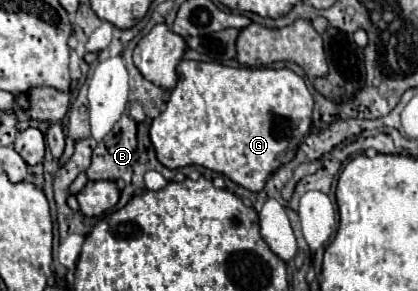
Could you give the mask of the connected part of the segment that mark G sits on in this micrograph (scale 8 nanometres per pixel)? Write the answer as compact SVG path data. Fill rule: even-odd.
M181 61L177 65L177 87L171 91L165 111L151 123L151 141L157 159L169 169L201 165L229 177L233 183L261 191L265 179L277 167L289 163L311 129L313 95L305 81L291 69L229 67L211 61Z

